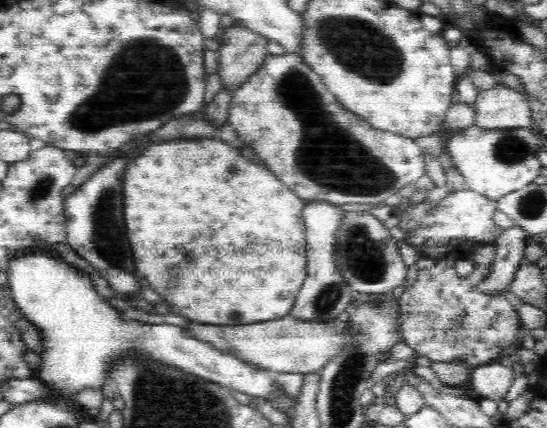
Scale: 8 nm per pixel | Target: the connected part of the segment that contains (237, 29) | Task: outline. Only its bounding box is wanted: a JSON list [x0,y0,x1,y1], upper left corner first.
[216,21,269,92]

